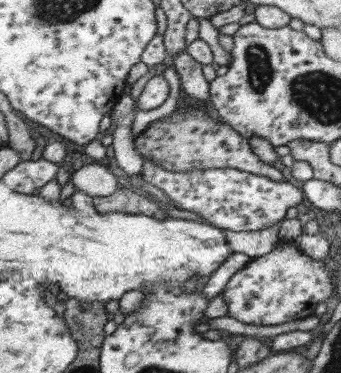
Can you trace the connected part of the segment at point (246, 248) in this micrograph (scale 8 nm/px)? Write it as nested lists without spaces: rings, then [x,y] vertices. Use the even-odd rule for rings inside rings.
[[[279,227],[262,229],[261,231],[234,232],[226,228],[221,228],[226,234],[228,244],[234,252],[242,252],[253,259],[270,254],[280,242]]]

